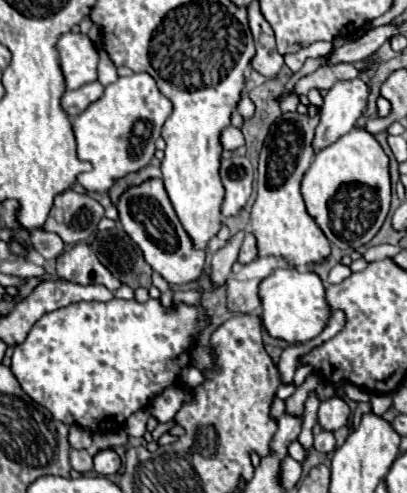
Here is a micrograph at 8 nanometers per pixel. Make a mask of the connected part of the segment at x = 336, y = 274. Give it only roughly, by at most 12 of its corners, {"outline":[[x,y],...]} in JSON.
{"outline":[[336,264],[330,270],[328,282],[338,284],[352,274],[344,264]]}

